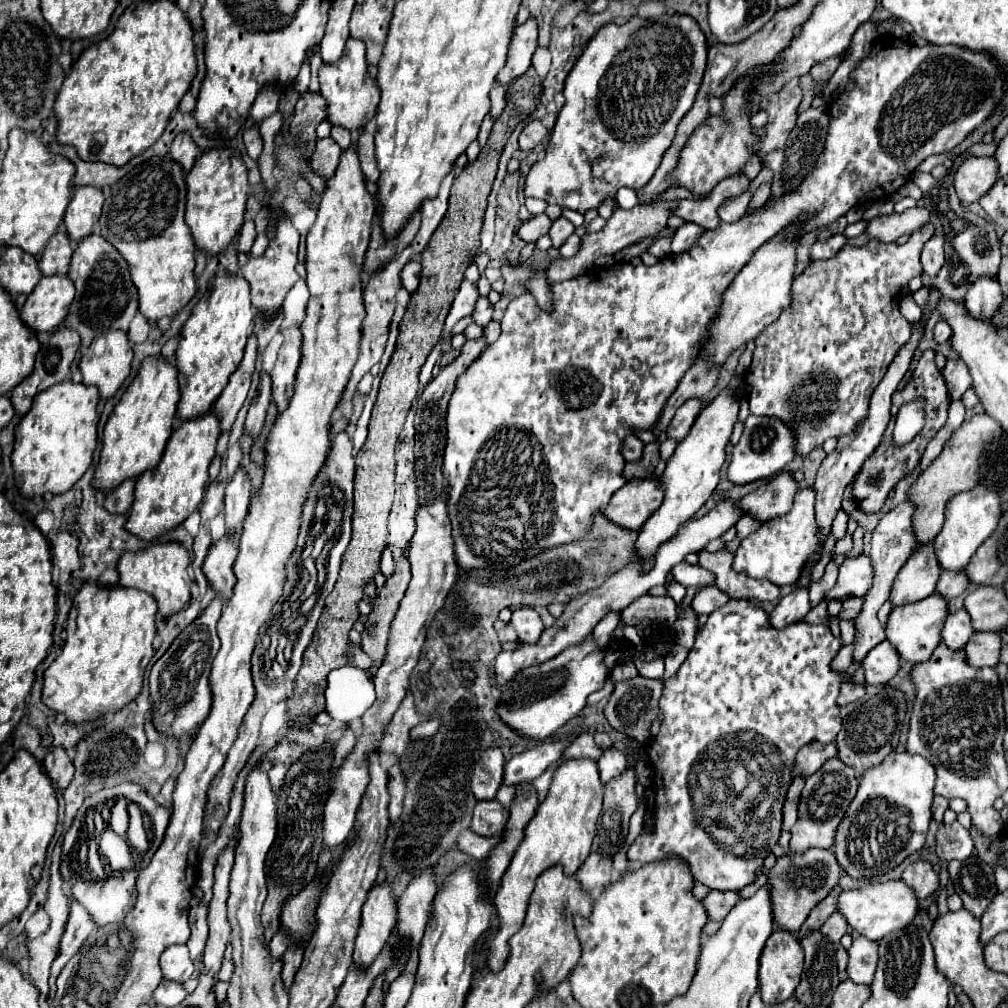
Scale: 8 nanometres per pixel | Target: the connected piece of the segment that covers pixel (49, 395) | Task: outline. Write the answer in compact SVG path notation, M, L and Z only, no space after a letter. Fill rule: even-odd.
M63 381L33 399L33 407L15 429L13 473L25 497L69 491L89 469L97 447L97 387Z

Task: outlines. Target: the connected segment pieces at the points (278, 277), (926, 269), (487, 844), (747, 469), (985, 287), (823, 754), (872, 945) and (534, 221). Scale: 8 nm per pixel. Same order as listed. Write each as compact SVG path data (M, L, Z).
M279 219L277 233L269 241L267 251L261 257L249 257L249 261L243 265L243 277L251 285L251 299L257 311L265 311L267 315L273 315L281 305L291 287L297 283L299 275L295 271L297 265L297 247L299 247L299 231L291 225L287 219Z
M931 237L921 251L921 265L923 265L923 273L927 277L935 277L939 273L939 269L945 263L945 251L943 251L943 237Z
M471 829L461 831L459 837L457 837L459 849L465 851L467 855L475 857L475 859L481 859L481 861L487 859L489 851L491 851L499 841L501 841L501 835L499 835L499 837L491 837L491 839L487 839L487 837L479 837L479 835L473 833Z
M749 415L745 421L745 431L741 441L733 447L731 465L729 465L729 479L733 483L751 483L757 479L767 479L785 469L795 457L795 433L787 423L775 417L757 417Z
M977 279L965 295L965 307L977 319L991 319L1001 305L1003 293L995 279Z
M811 741L809 745L801 747L801 751L795 757L795 775L811 775L823 767L827 759L837 757L837 745L827 743L821 745L819 741Z
M855 937L849 949L849 965L847 965L849 979L855 983L871 985L877 961L879 961L879 945L865 937Z
M541 213L541 215L533 215L529 221L523 221L517 235L523 239L523 241L537 241L541 235L547 235L549 229L551 229L551 219Z

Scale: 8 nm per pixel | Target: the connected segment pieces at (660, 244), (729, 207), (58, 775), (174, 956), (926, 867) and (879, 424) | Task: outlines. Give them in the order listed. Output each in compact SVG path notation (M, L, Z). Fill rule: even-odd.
M659 237L651 247L649 247L649 253L655 255L655 257L665 257L669 253L669 245L671 245L671 239L669 237Z
M749 190L730 197L718 209L717 213L722 222L732 223L739 220L745 213L753 195Z
M51 747L43 759L43 767L47 769L49 777L55 781L57 789L65 789L73 779L73 761L65 747Z
M171 945L163 951L161 955L161 971L163 971L163 979L175 981L175 983L185 983L195 967L189 959L189 951L185 945Z
M915 861L903 871L903 881L915 889L919 899L933 895L939 887L939 875L933 871L929 861Z
M923 287L917 293L913 293L915 301L921 311L923 311L923 319L919 319L917 323L913 323L913 331L911 331L911 339L897 351L891 367L887 369L887 375L883 377L883 381L879 383L879 387L875 389L875 393L871 395L871 403L869 403L869 413L867 413L867 419L863 419L863 423L859 423L859 427L855 427L855 431L851 435L843 435L837 439L837 449L833 453L829 453L825 457L825 461L821 463L819 471L817 471L817 479L815 479L815 491L817 491L817 503L815 503L815 515L817 515L817 521L819 521L819 529L823 531L821 539L825 541L829 531L831 531L831 523L833 523L833 517L837 513L837 509L841 507L841 497L843 497L843 491L845 487L855 479L855 475L859 473L863 461L875 451L875 447L879 445L885 429L887 429L887 423L889 423L889 409L891 409L891 395L899 389L905 373L909 371L909 365L911 365L911 359L915 355L915 349L919 347L919 341L923 339L925 335L925 323L927 323L927 315L929 315L929 303L928 297L931 293L931 287Z

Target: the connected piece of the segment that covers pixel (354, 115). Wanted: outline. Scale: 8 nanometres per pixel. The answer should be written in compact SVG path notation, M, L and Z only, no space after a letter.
M347 39L347 47L343 55L335 63L323 63L319 69L321 95L327 101L327 119L333 125L341 125L353 133L365 129L365 125L373 119L377 103L379 103L379 87L375 87L375 79L367 73L365 47L359 39Z

